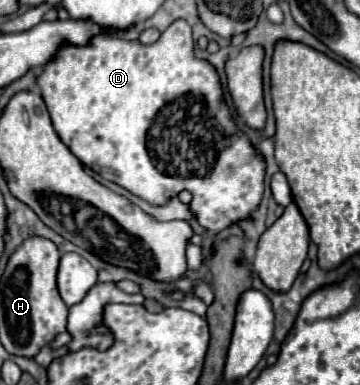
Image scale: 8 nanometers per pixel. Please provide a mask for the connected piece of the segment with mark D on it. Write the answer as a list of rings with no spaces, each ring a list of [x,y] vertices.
[[[175,21],[171,23],[161,37],[151,43],[151,45],[141,45],[139,41],[127,41],[127,39],[119,39],[119,37],[109,37],[109,35],[97,35],[91,39],[91,43],[87,47],[63,47],[53,61],[49,61],[41,75],[37,77],[37,85],[41,91],[41,97],[51,113],[51,121],[55,127],[55,133],[59,135],[59,139],[69,147],[69,151],[89,169],[93,169],[95,173],[99,173],[103,179],[113,181],[121,187],[125,187],[127,191],[139,195],[141,199],[153,203],[153,205],[163,205],[167,203],[171,197],[175,197],[177,193],[181,193],[183,189],[187,189],[193,195],[193,207],[191,213],[197,217],[199,225],[209,227],[209,229],[225,229],[227,225],[233,225],[245,217],[251,217],[251,213],[259,207],[261,197],[263,197],[263,183],[265,183],[265,159],[259,153],[259,149],[249,141],[249,137],[237,127],[235,119],[231,117],[231,111],[227,111],[227,105],[223,101],[223,87],[221,87],[221,79],[217,69],[205,61],[205,59],[197,59],[191,47],[191,27],[187,21]]]

